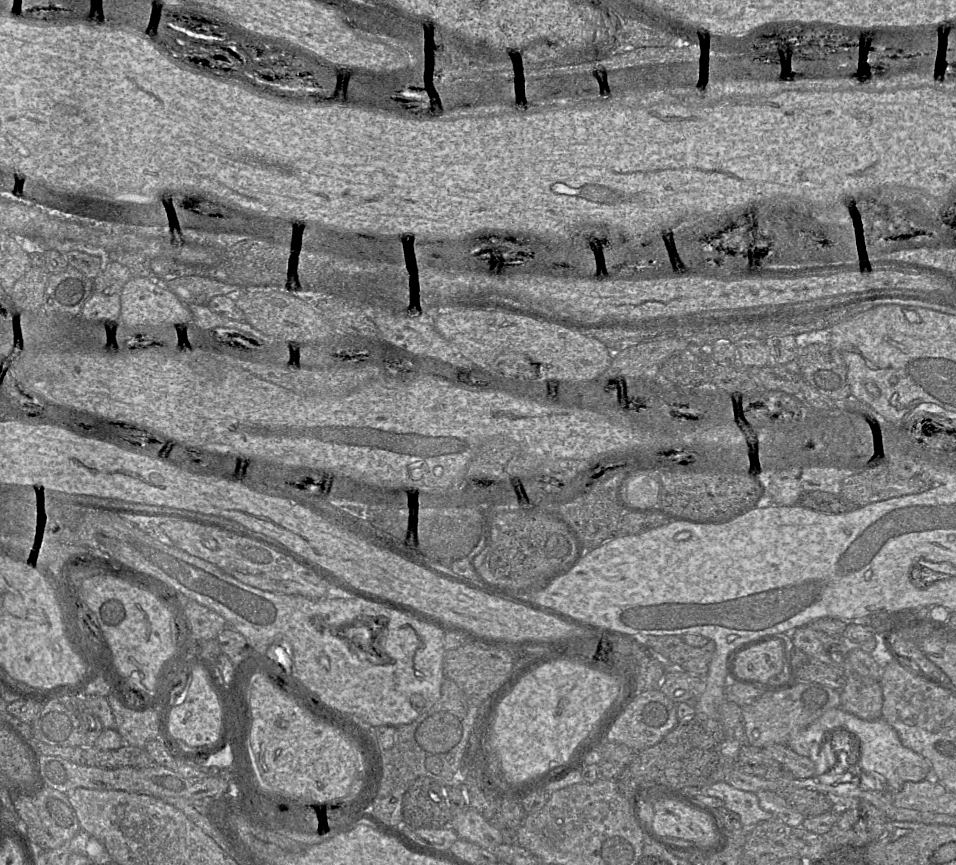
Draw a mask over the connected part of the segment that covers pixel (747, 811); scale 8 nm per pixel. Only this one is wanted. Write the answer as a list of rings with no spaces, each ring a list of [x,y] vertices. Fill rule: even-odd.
[[[725,781],[706,783],[700,793],[722,800],[728,810],[738,814],[744,828],[753,828],[758,822],[773,818],[771,812],[760,807],[756,793],[739,790]]]

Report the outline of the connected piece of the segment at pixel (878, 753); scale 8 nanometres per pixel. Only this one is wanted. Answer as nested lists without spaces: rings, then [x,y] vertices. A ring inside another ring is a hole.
[[[841,707],[827,710],[807,727],[799,730],[787,741],[787,746],[799,755],[818,759],[828,734],[832,731],[847,733],[855,737],[859,745],[859,752],[855,758],[859,767],[866,773],[876,774],[891,791],[899,791],[906,782],[918,782],[932,776],[930,762],[903,745],[897,731],[882,717],[868,721],[854,714],[846,712]]]

